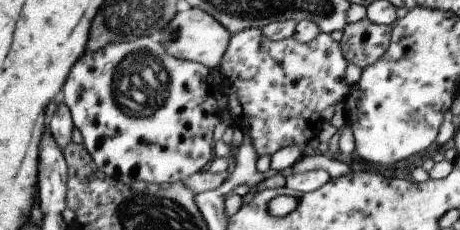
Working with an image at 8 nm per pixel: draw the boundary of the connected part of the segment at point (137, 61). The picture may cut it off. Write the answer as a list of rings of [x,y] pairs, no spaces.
[[[151,36],[138,37],[121,43],[111,42],[105,48],[96,52],[85,52],[75,66],[69,72],[67,84],[63,86],[63,100],[70,109],[72,122],[75,128],[83,135],[83,146],[89,152],[91,159],[97,164],[97,167],[110,178],[122,181],[124,184],[144,181],[147,183],[175,183],[183,181],[185,178],[203,171],[214,157],[213,134],[215,128],[222,122],[221,110],[214,98],[216,89],[213,70],[207,69],[203,64],[177,59],[166,54],[159,42],[156,42]]]

